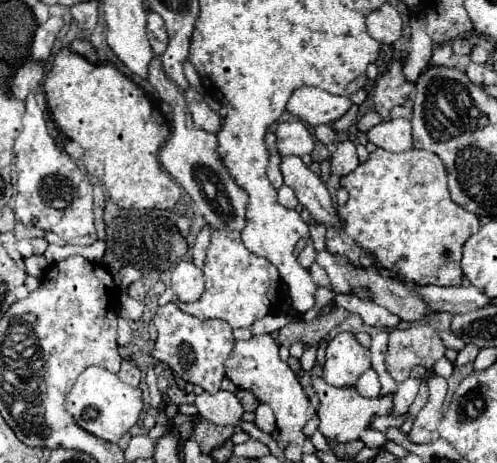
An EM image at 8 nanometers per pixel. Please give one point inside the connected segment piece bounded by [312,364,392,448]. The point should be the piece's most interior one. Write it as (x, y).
(344, 415)

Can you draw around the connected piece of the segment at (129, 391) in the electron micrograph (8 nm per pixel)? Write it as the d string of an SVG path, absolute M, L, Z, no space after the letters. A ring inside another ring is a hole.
M90 366L78 376L76 384L66 396L66 408L74 416L78 426L84 428L86 432L104 438L108 442L118 442L140 418L142 392L140 388L124 384L116 374L100 366Z

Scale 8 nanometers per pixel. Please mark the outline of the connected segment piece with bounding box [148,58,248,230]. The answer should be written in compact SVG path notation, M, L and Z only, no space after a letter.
M158 58L152 60L148 70L148 82L152 88L160 94L160 98L172 106L174 118L172 118L172 136L160 150L160 164L170 172L170 176L190 194L190 198L196 204L196 210L206 218L206 222L218 230L242 230L246 226L246 206L248 206L248 194L230 178L222 156L218 154L216 146L216 134L206 132L202 128L194 128L192 116L186 108L184 94L178 92L178 86L168 80L168 76L162 70L162 62Z

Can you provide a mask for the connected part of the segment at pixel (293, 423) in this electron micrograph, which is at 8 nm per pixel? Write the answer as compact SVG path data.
M270 334L252 336L250 340L236 340L232 354L226 360L226 376L238 386L256 396L258 402L268 404L276 414L276 426L280 432L284 432L290 440L290 444L302 446L306 436L302 432L304 424L316 414L316 408L306 398L296 374L292 368L280 360L278 356L278 344Z

